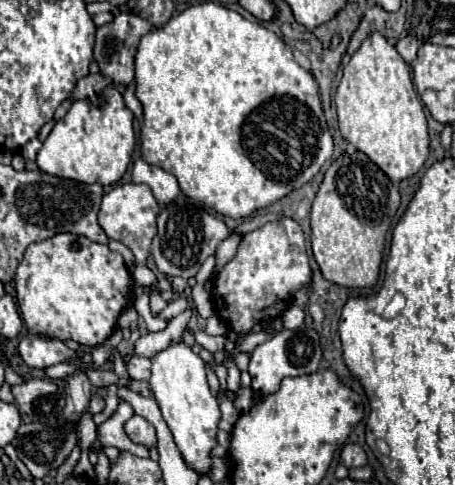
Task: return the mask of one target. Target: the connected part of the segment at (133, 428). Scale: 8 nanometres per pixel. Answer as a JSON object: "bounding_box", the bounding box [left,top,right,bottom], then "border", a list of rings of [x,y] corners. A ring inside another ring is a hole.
{"bounding_box":[125,415,157,447],"border":[[[133,415],[127,425],[125,425],[125,431],[127,435],[135,441],[135,443],[141,443],[145,447],[153,447],[157,445],[157,437],[155,437],[155,427],[141,415]]]}

